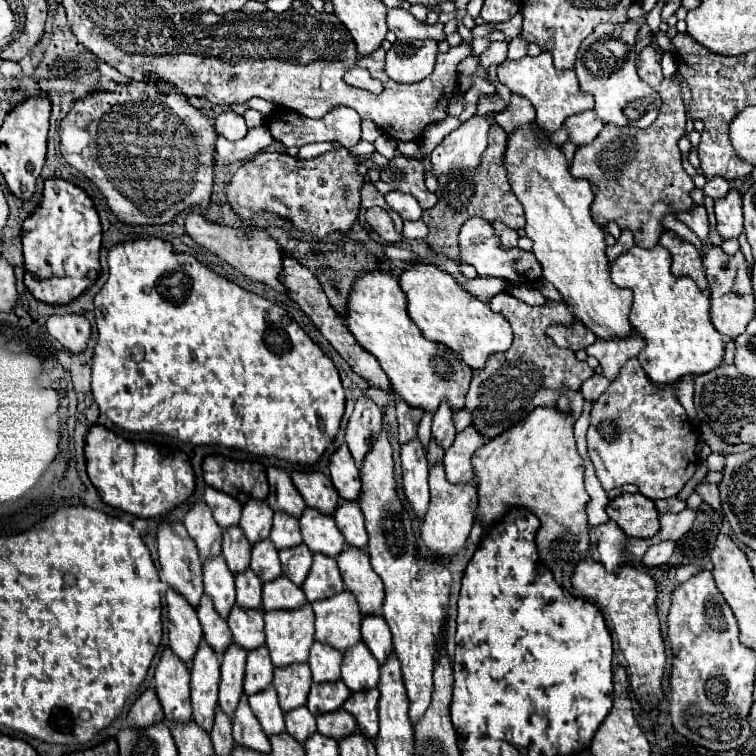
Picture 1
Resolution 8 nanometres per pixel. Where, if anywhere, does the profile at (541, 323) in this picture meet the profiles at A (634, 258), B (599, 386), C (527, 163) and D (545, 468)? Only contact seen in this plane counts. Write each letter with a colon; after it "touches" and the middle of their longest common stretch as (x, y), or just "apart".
A: apart
B: touches (585, 380)
C: touches (567, 308)
D: touches (521, 419)

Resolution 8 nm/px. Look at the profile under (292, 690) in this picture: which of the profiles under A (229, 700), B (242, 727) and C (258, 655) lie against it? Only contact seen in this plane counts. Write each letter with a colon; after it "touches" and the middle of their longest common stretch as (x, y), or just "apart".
A: apart
B: apart
C: touches (273, 674)

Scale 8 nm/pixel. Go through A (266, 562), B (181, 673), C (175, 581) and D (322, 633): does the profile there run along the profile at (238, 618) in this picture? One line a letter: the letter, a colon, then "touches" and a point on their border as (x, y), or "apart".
A: apart
B: apart
C: apart
D: apart

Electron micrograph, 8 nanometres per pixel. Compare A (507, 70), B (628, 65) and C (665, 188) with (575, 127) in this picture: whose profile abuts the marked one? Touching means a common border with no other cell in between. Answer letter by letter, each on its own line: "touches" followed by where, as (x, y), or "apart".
A: touches (577, 113)
B: touches (597, 116)
C: touches (593, 138)

